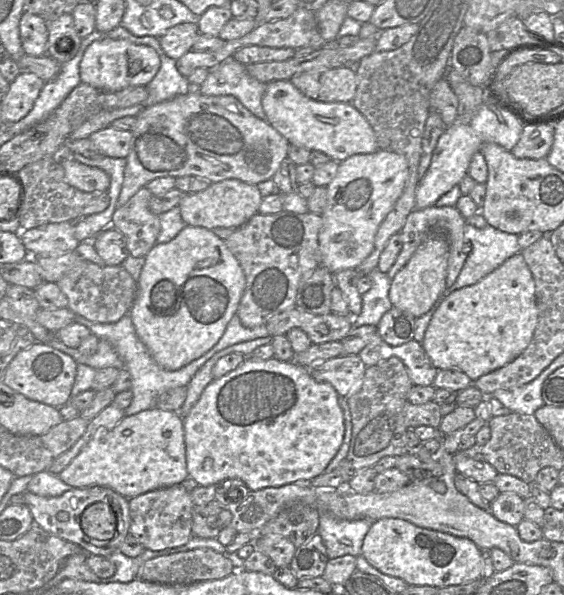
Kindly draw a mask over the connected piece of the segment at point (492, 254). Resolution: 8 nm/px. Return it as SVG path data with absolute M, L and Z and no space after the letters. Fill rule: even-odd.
M489 224L482 229L477 229L471 225L465 225L465 239L468 240L468 254L464 262L464 265L458 275L457 280L451 286L445 289L445 291L439 296L437 301L431 307L431 309L416 319L416 329L414 333L414 340L422 343L426 329L429 322L438 309L440 304L454 291L466 286L474 285L490 274L496 268L498 268L505 260L511 256L519 253L521 248L518 244L518 235L500 231Z

